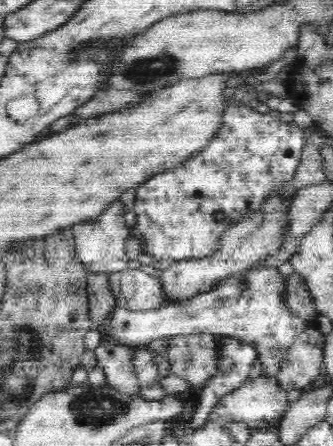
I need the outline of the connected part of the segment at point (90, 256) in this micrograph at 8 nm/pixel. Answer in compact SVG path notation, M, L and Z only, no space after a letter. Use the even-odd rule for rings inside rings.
M113 201L107 204L107 209L102 211L98 218L82 222L81 226L72 232L75 236L76 256L85 266L88 274L107 276L128 268L129 260L125 255L125 239L130 235L130 229L123 219L125 213L125 204L122 201Z

